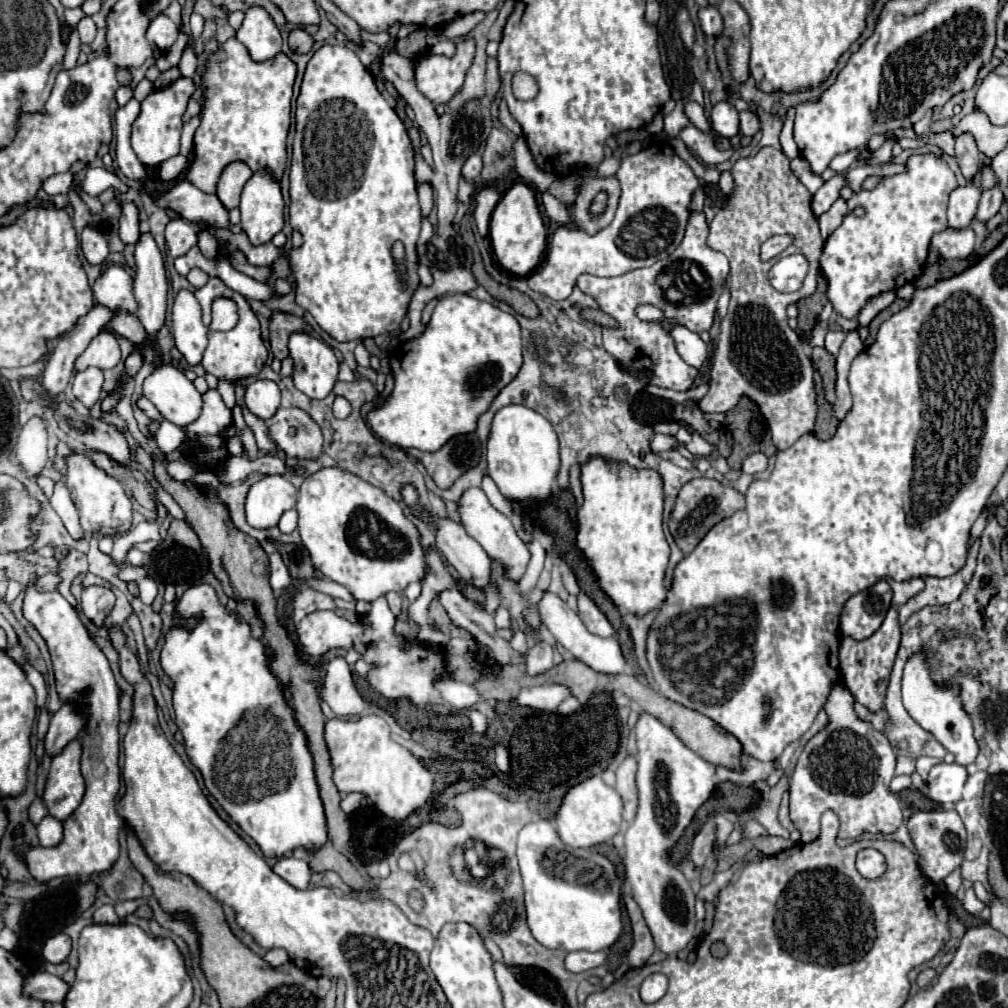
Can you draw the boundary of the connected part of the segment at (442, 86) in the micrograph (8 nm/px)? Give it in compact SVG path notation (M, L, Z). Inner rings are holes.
M464 40L462 44L456 46L456 56L454 58L446 58L446 56L436 56L436 54L426 54L422 58L416 60L416 86L418 90L430 98L434 104L446 104L462 86L464 82L464 74L470 68L474 58L474 40Z

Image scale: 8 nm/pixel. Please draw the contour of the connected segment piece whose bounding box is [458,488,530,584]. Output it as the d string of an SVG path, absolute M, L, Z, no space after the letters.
M468 488L462 498L460 498L460 504L458 504L458 514L460 514L460 522L464 526L464 530L484 548L484 552L502 564L504 568L504 574L508 576L508 580L512 580L514 584L520 584L522 576L526 574L526 566L530 562L530 552L526 548L526 544L518 538L512 522L500 512L496 510L488 496L484 494L482 488Z

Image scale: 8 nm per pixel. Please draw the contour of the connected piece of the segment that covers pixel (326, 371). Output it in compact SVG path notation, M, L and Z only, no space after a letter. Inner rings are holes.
M310 334L290 336L290 356L294 360L292 380L310 398L326 398L338 382L340 362L332 348Z

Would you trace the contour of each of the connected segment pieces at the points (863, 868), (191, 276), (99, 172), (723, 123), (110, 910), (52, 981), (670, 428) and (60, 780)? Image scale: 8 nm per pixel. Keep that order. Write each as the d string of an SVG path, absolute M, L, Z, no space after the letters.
M866 848L866 850L858 852L856 868L866 880L878 880L886 872L886 858L882 852L878 852L874 848Z
M199 268L191 269L186 277L195 288L204 286L209 280L208 275Z
M88 168L86 176L84 176L84 184L82 190L90 196L98 196L100 192L104 192L106 188L116 188L121 190L122 193L128 191L128 186L122 184L118 180L118 176L114 172L110 172L108 168Z
M718 102L712 108L712 128L726 136L732 138L740 132L740 124L738 124L738 110L730 104L730 102Z
M104 904L94 912L94 922L98 922L98 924L118 924L120 920L118 920L118 916L114 912L114 906Z
M36 972L26 980L24 992L28 996L34 996L50 1004L62 1004L70 992L70 984L60 976L54 976L48 972Z
M662 421L655 424L652 428L655 433L676 435L680 429L680 424L676 421Z
M72 740L62 754L52 758L52 766L46 778L42 800L48 814L56 820L66 820L82 802L84 778L80 774L80 742Z

